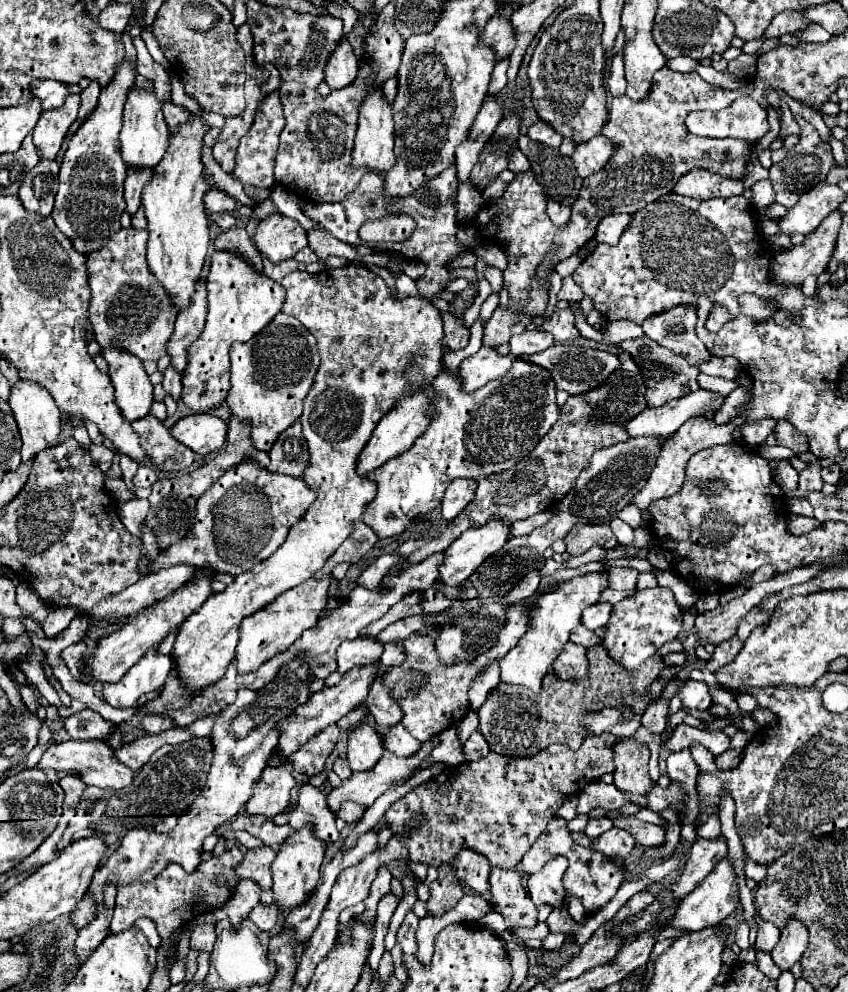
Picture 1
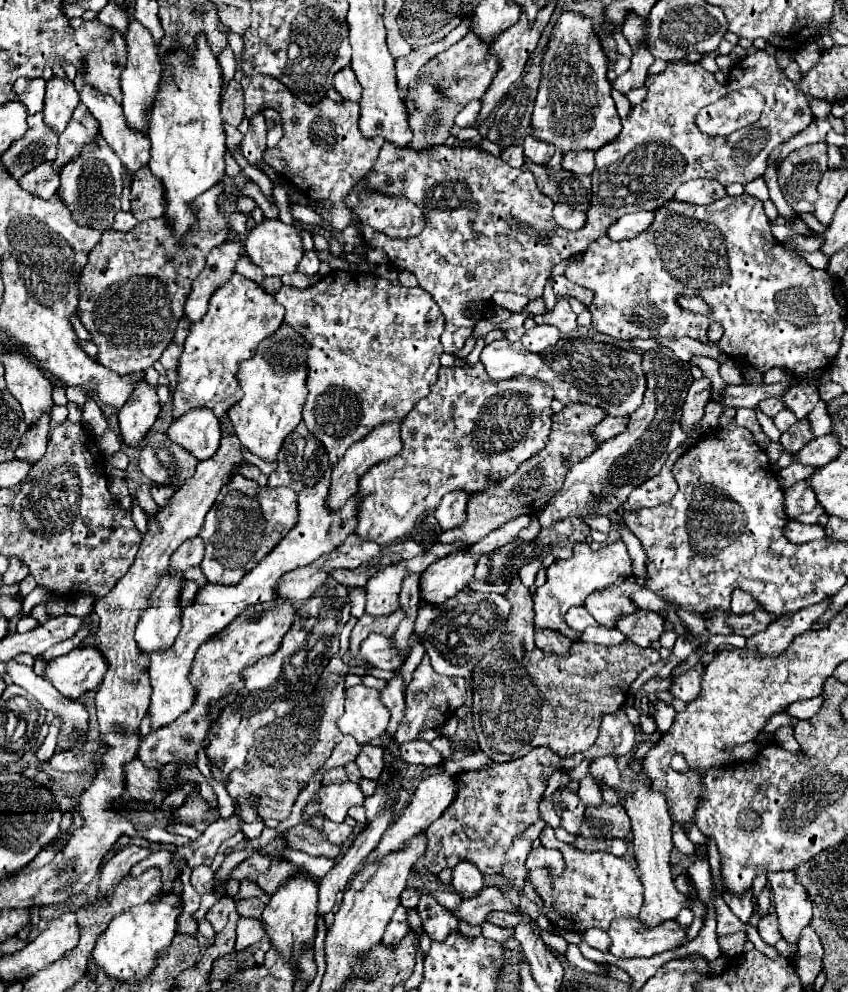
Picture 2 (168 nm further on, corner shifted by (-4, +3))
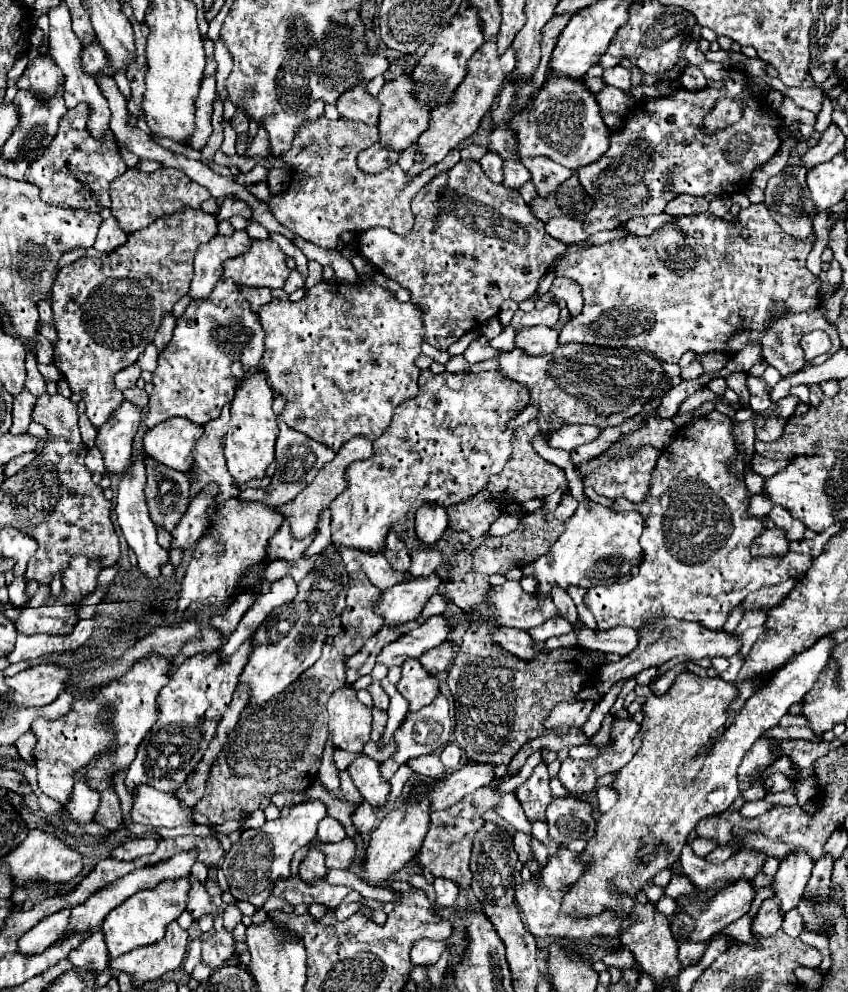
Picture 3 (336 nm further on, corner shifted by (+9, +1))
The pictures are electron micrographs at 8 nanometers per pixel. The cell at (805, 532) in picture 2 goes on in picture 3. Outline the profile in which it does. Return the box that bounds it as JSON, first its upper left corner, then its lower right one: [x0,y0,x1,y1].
[754,528,788,556]

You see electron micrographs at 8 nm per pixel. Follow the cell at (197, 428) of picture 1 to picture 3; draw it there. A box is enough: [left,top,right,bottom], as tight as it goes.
[144,418,202,472]

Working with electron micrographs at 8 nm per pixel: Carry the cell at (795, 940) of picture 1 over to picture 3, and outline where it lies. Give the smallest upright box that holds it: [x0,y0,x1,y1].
[770,852,814,914]

